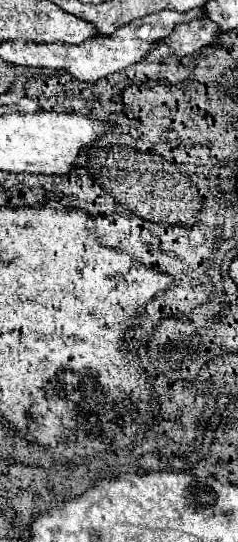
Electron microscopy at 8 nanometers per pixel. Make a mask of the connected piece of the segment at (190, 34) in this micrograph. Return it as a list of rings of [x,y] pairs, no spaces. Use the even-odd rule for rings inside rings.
[[[202,16],[198,20],[174,26],[172,34],[166,36],[162,44],[170,46],[170,54],[182,58],[182,56],[198,52],[202,46],[216,44],[220,32],[222,30],[218,24],[214,24],[208,16]]]

